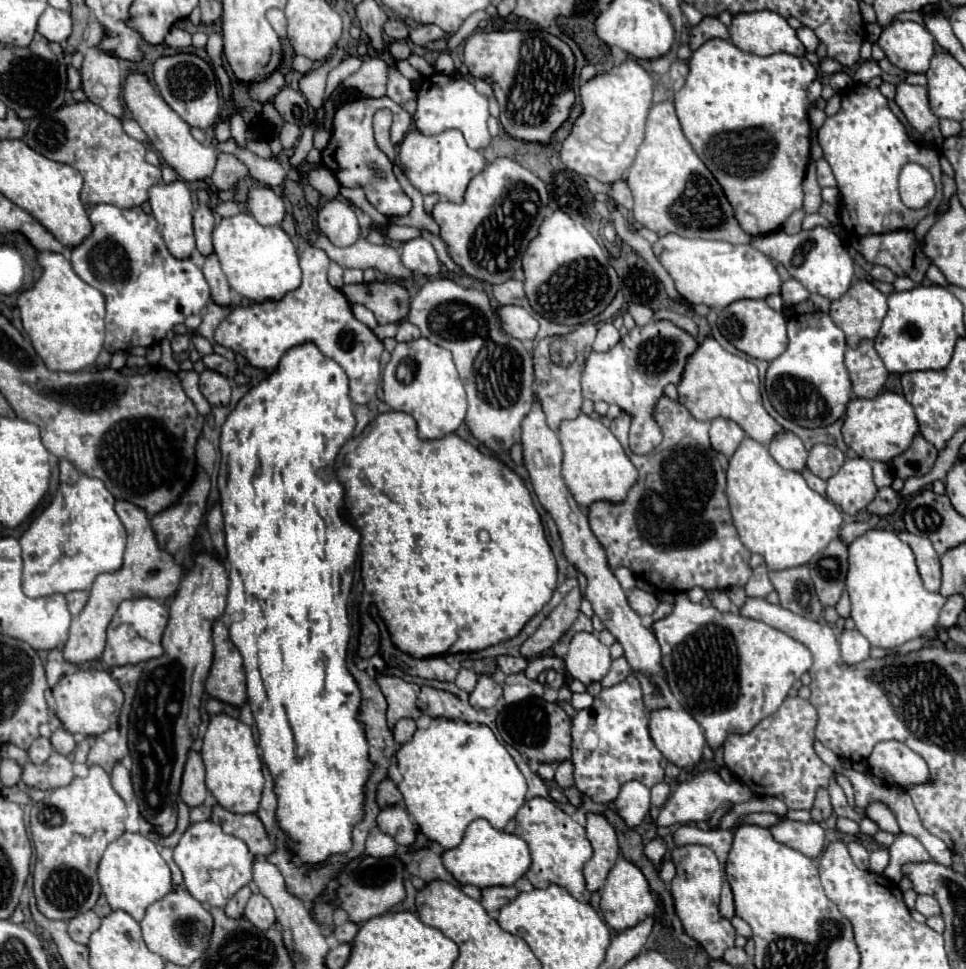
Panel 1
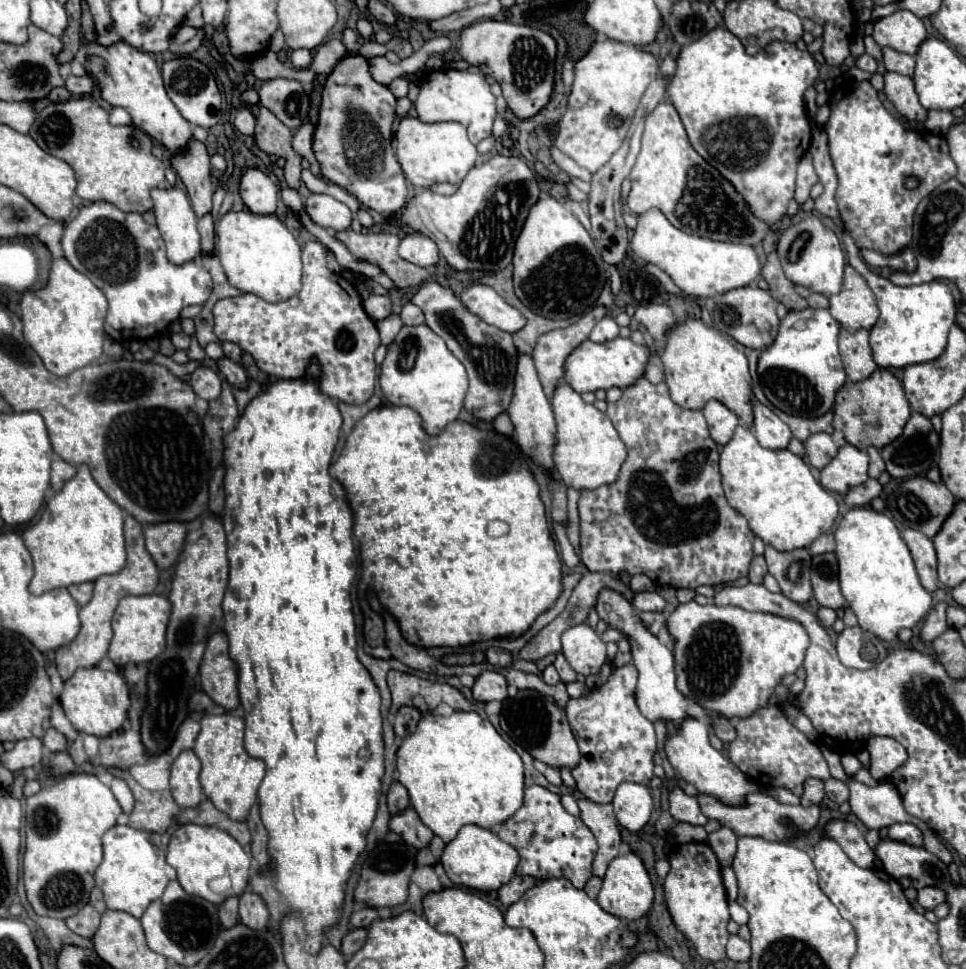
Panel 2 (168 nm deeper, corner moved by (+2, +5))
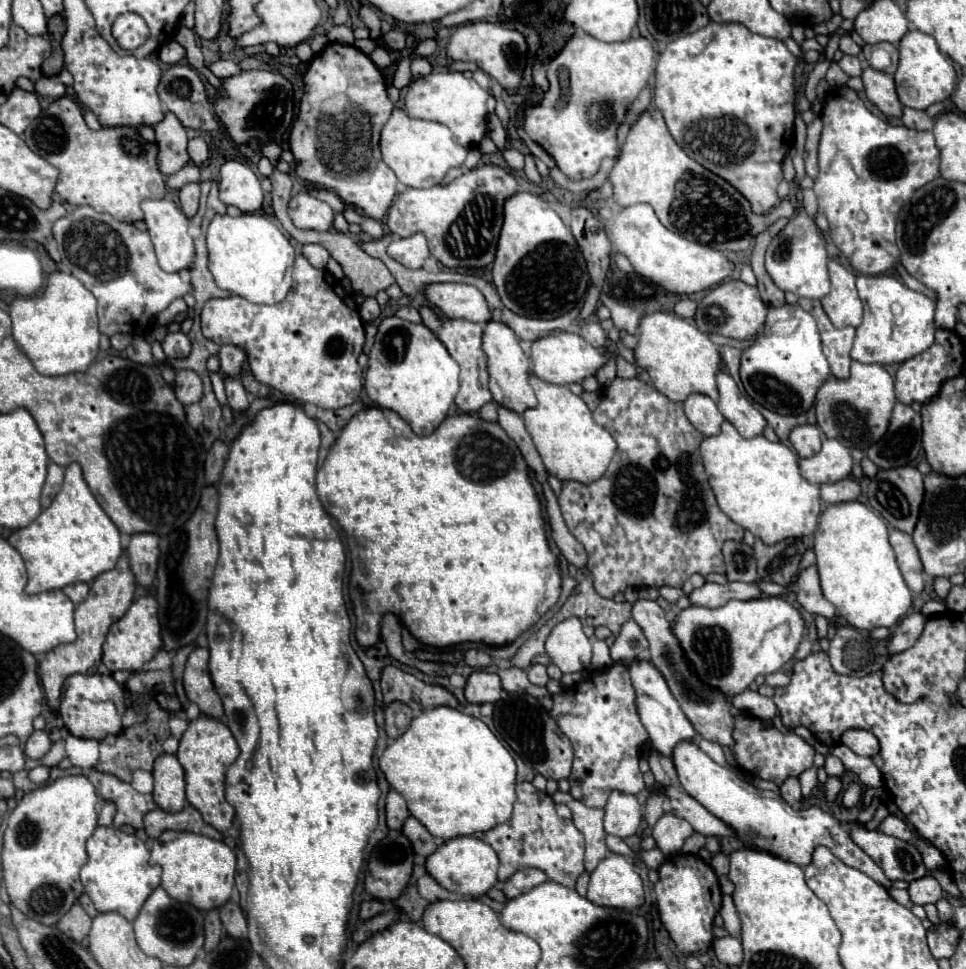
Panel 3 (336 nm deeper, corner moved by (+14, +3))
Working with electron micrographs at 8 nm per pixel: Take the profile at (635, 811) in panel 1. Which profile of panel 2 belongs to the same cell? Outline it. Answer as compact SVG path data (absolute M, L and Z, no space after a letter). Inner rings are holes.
M622 783L614 795L614 813L618 825L628 831L640 831L652 813L652 797L648 787L638 783Z

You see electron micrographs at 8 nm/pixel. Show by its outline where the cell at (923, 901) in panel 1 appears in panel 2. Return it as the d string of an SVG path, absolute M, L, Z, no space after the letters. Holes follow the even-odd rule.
M924 887L924 889L918 891L918 903L924 909L934 909L936 905L940 905L944 901L946 901L946 895L938 887Z

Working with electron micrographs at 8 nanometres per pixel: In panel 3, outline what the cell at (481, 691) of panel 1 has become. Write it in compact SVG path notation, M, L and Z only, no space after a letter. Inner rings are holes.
M474 671L468 677L464 695L470 703L496 703L500 699L502 693L502 685L500 685L500 677L496 673L488 673L488 671Z

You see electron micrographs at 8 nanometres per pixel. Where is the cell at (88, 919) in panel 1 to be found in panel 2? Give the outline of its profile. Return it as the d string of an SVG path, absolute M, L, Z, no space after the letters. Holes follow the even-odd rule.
M88 903L88 905L84 905L76 915L68 917L68 919L66 919L66 925L68 925L76 935L92 939L94 933L96 933L96 929L100 927L100 913Z

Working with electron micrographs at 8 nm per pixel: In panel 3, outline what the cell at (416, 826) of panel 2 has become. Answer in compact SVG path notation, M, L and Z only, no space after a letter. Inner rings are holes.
M408 817L402 825L402 833L408 837L408 841L412 843L412 849L416 855L422 855L422 857L428 857L430 853L436 851L436 841L434 837L426 831L426 827L414 819L414 817Z

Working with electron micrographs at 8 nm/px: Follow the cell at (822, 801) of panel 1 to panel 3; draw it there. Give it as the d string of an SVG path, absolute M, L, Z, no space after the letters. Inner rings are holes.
M790 777L788 781L784 781L780 787L780 795L788 805L796 805L802 797L800 795L800 781L796 777Z

